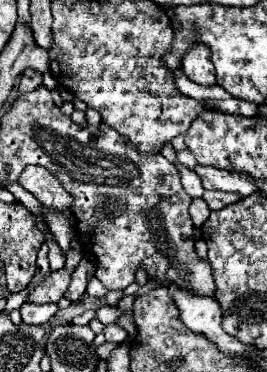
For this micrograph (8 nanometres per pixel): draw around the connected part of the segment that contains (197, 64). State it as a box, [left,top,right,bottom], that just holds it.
[182,44,216,86]

